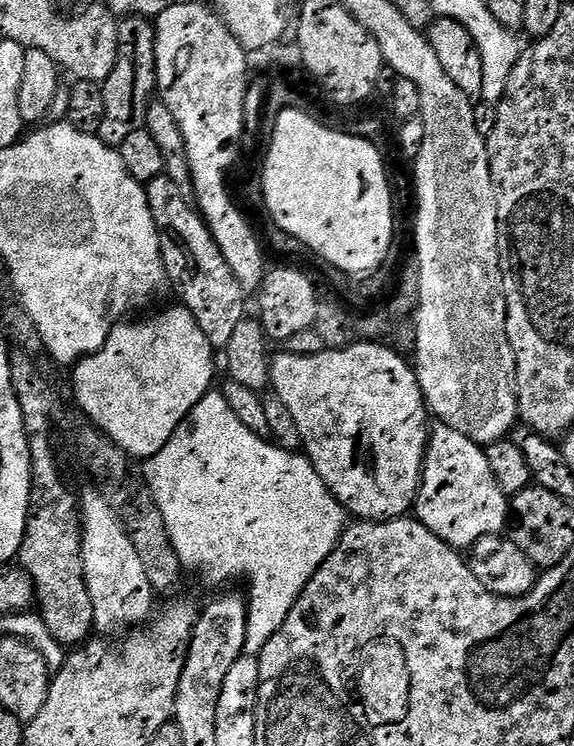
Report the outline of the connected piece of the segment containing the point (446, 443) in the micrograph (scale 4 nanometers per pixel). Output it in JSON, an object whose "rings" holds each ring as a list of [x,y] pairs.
{"rings":[[[437,423],[431,429],[424,453],[424,470],[420,473],[420,489],[414,505],[415,518],[453,550],[468,550],[480,539],[499,537],[505,531],[509,511],[509,497],[498,490],[484,448],[466,438],[466,434],[458,434],[458,430],[448,424]]]}

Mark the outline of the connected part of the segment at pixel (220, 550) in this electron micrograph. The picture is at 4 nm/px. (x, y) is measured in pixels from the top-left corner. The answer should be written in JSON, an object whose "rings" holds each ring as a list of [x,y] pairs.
{"rings":[[[214,390],[210,392],[206,406],[198,407],[190,414],[186,414],[186,418],[178,426],[178,430],[174,430],[170,442],[166,442],[166,446],[162,446],[162,450],[158,450],[156,456],[143,461],[142,480],[143,483],[152,480],[152,485],[148,489],[151,495],[156,492],[156,495],[153,496],[155,503],[160,500],[157,506],[162,514],[162,522],[166,526],[168,537],[178,554],[181,565],[187,571],[189,568],[190,571],[197,572],[208,584],[228,584],[231,580],[248,579],[248,592],[246,591],[248,631],[243,637],[242,648],[245,653],[252,654],[257,649],[264,648],[266,642],[270,642],[270,638],[280,629],[282,622],[286,622],[290,610],[301,593],[304,592],[304,588],[310,583],[312,576],[321,568],[322,562],[326,562],[326,558],[336,549],[336,544],[348,524],[348,512],[336,501],[336,497],[332,495],[332,491],[328,489],[326,482],[322,482],[322,478],[314,470],[314,466],[308,461],[307,456],[303,454],[295,456],[284,446],[280,451],[272,452],[273,441],[268,438],[264,438],[260,444],[236,444],[236,440],[240,440],[240,436],[220,436],[220,432],[244,432],[246,427],[238,418],[238,414],[234,414],[234,410],[226,402],[223,391]]]}

